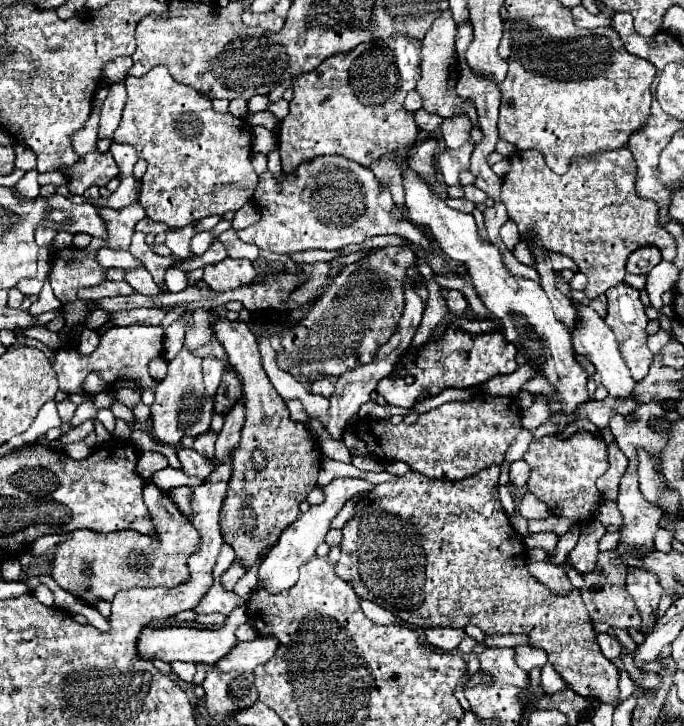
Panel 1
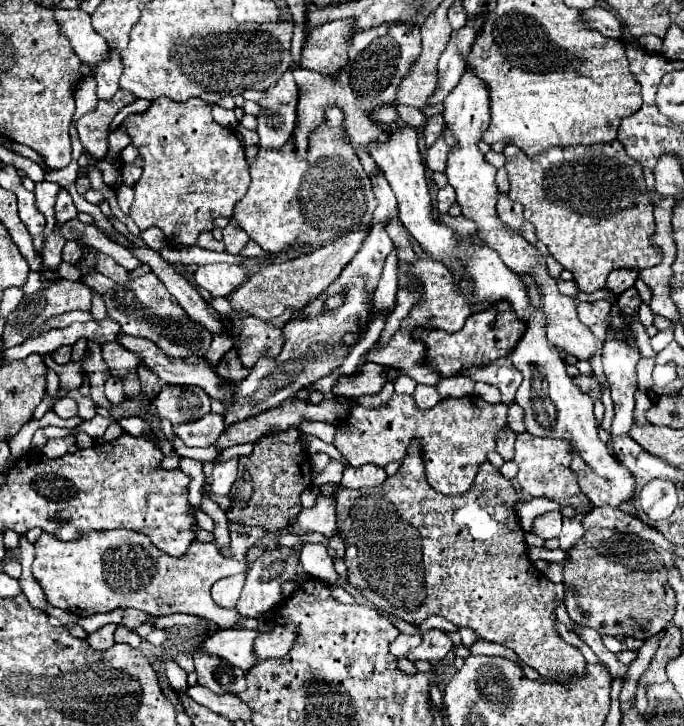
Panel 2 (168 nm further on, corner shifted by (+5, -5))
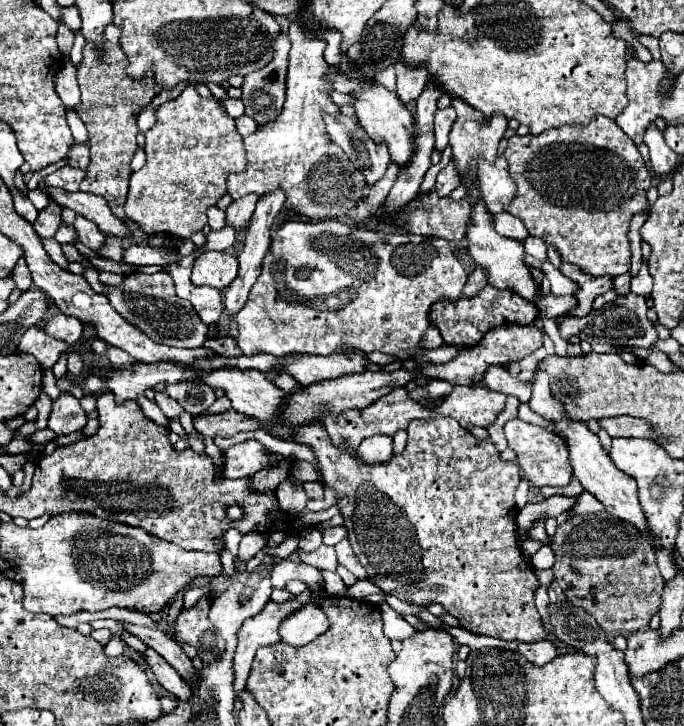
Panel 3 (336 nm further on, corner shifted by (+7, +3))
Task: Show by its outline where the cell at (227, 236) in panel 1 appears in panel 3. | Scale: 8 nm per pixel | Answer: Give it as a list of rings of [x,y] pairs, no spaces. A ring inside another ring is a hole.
[[[246,194],[246,196],[238,198],[238,200],[234,200],[226,210],[226,216],[228,216],[226,222],[232,224],[236,230],[244,230],[248,226],[248,222],[250,222],[256,200],[258,200],[256,194],[250,194],[250,196]]]

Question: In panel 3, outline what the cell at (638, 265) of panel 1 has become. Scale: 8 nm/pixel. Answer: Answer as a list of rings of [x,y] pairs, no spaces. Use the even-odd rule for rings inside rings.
[[[562,264],[560,266],[560,272],[564,276],[568,276],[572,282],[578,284],[578,290],[574,292],[574,296],[578,298],[578,306],[574,310],[570,310],[570,314],[566,316],[586,316],[590,310],[592,310],[592,302],[596,296],[612,290],[612,278],[594,278],[594,276],[588,276],[584,274],[578,266],[574,264]]]

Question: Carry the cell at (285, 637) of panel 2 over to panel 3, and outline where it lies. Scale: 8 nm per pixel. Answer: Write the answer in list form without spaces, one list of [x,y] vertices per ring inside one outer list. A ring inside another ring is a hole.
[[[306,604],[300,612],[292,614],[282,622],[280,634],[282,634],[282,642],[292,646],[304,646],[304,644],[310,644],[328,628],[330,628],[330,622],[326,614],[320,608]]]

